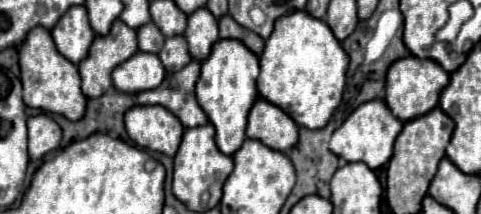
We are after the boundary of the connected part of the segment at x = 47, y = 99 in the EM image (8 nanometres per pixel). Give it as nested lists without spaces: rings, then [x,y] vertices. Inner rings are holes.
[[[41,26],[33,28],[27,34],[27,40],[17,50],[19,50],[25,106],[51,112],[51,114],[61,114],[73,122],[81,120],[85,116],[85,104],[87,104],[87,98],[81,92],[81,76],[77,74],[77,66],[73,62],[57,54],[49,30]]]

